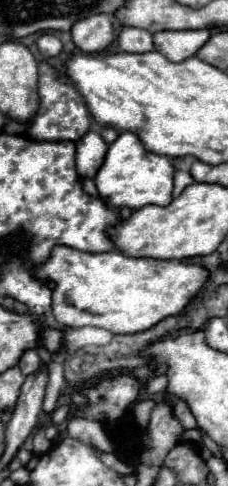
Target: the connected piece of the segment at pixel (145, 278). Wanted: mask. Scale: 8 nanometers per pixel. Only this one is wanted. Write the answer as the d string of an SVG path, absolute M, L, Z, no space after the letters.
M55 247L37 277L55 281L53 315L65 327L103 327L111 333L139 333L165 317L181 315L187 303L201 293L209 279L203 265L159 259L133 259L121 251L83 253L71 247Z

